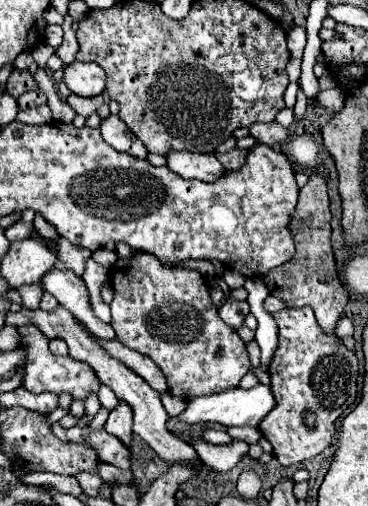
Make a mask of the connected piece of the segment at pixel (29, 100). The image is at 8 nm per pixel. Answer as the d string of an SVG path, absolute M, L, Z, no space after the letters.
M40 89L28 91L28 93L24 93L22 97L18 97L18 107L20 107L20 109L40 107L40 105L46 105L46 95L44 95Z

